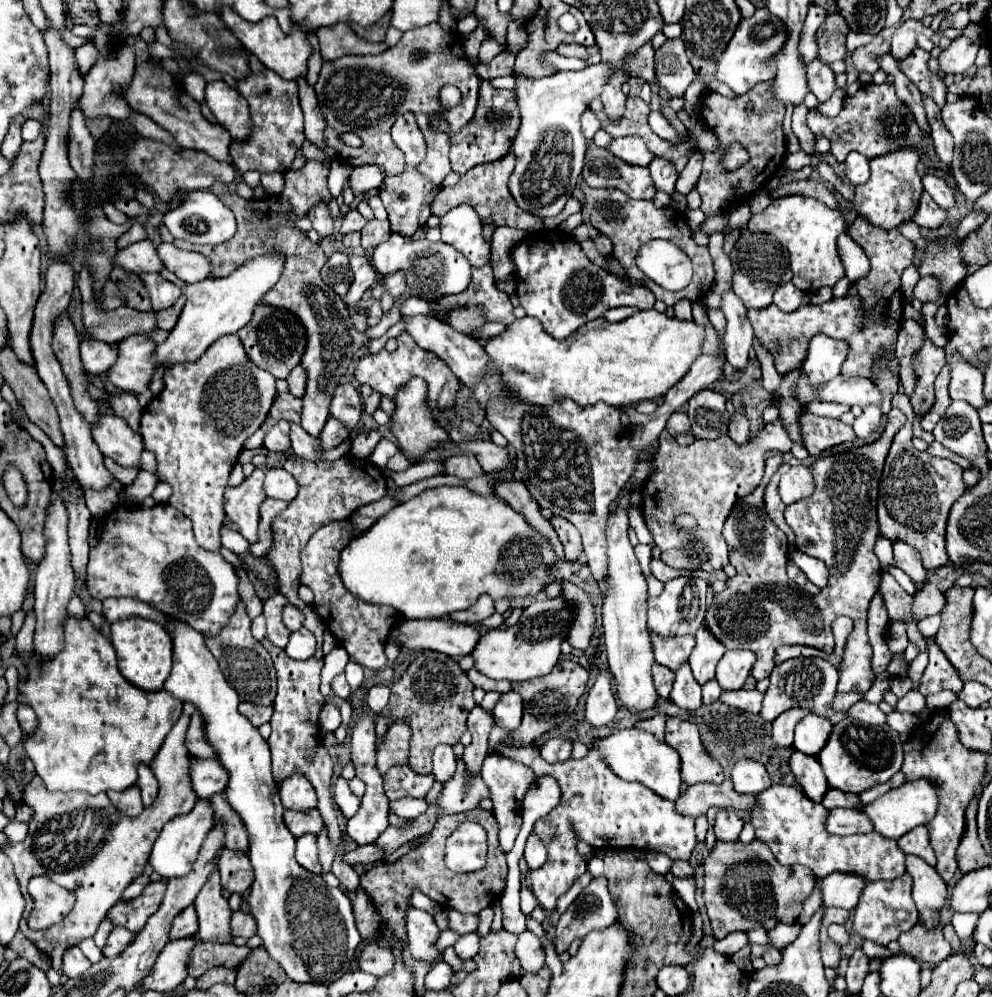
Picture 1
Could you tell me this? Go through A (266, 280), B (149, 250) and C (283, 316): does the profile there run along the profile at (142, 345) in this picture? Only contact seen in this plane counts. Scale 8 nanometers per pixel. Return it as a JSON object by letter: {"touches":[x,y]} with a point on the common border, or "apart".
{"A":{"touches":[154,357]},"B":"apart","C":"apart"}

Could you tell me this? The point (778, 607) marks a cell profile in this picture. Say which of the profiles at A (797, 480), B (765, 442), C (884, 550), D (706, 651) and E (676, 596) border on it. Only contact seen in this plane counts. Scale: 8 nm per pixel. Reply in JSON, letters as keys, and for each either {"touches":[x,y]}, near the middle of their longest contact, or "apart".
{"A":{"touches":[812,488]},"B":{"touches":[733,508]},"C":{"touches":[876,555]},"D":{"touches":[715,637]},"E":{"touches":[704,616]}}

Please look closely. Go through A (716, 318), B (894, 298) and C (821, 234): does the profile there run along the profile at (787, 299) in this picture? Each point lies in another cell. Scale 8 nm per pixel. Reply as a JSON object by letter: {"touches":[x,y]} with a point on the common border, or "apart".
{"A":"apart","B":{"touches":[789,311]},"C":{"touches":[799,288]}}

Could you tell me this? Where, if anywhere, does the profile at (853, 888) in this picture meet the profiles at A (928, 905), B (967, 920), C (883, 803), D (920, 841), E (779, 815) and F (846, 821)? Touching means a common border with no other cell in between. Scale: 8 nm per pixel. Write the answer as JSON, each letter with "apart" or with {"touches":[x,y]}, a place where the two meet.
{"A":"apart","B":"apart","C":"apart","D":"apart","E":{"touches":[845,872]},"F":"apart"}

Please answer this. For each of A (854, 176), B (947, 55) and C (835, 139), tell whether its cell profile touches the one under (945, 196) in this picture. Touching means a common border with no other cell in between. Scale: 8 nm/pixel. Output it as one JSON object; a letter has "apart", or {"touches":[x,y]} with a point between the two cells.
{"A":"apart","B":"apart","C":{"touches":[948,185]}}

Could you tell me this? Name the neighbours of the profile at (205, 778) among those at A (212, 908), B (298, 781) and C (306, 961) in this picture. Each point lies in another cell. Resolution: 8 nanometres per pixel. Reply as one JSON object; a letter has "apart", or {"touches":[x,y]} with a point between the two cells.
{"A":"apart","B":"apart","C":{"touches":[226,772]}}

